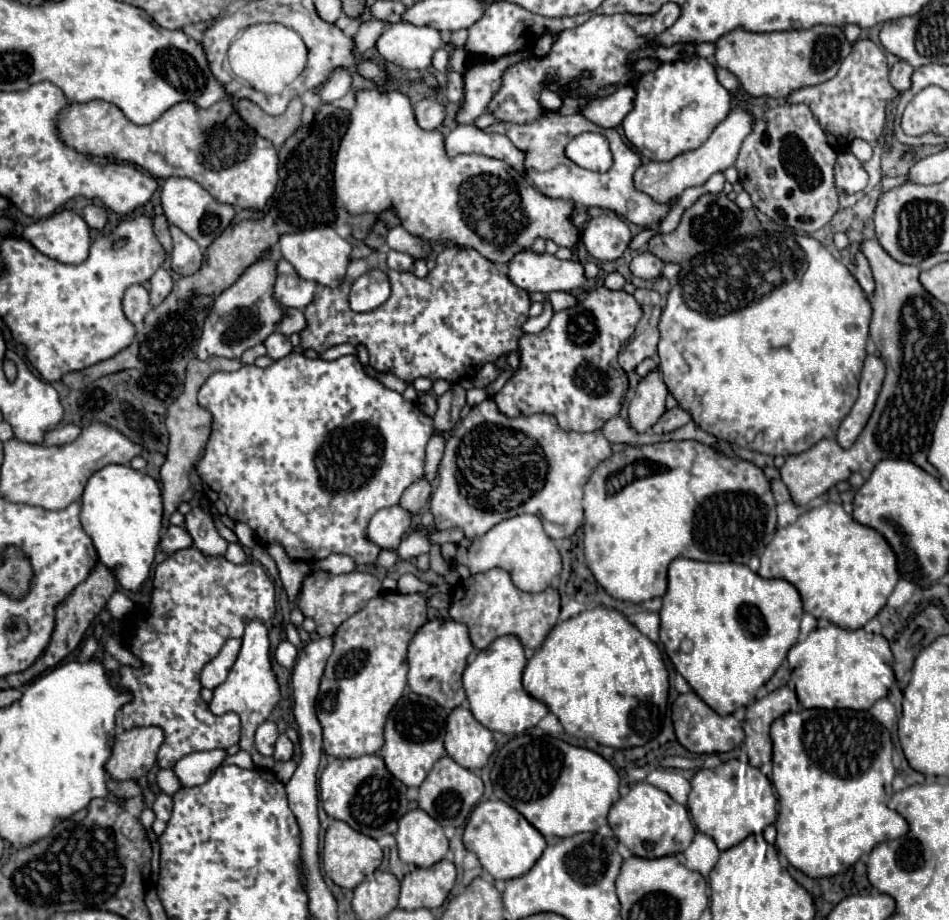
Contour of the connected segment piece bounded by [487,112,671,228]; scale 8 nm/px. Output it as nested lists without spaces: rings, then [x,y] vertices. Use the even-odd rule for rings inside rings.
[[[543,112],[535,122],[531,124],[513,124],[513,122],[503,122],[497,126],[487,128],[487,132],[499,132],[505,134],[519,150],[525,150],[527,160],[527,180],[535,184],[543,194],[549,198],[561,198],[561,200],[571,200],[577,206],[585,208],[605,208],[613,210],[615,214],[627,218],[635,226],[641,228],[655,228],[661,224],[661,220],[669,214],[671,204],[659,204],[645,192],[635,190],[633,186],[633,174],[635,168],[641,166],[641,156],[623,142],[619,132],[615,128],[599,128],[581,114],[571,114],[571,116],[561,116],[557,112]],[[581,132],[601,132],[609,144],[611,144],[611,154],[613,154],[613,166],[601,174],[601,172],[591,172],[585,168],[579,168],[573,164],[569,158],[565,158],[565,146],[571,138],[575,138]]]

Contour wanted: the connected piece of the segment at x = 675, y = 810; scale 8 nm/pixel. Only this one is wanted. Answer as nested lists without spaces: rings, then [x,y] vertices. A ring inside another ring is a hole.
[[[647,782],[635,784],[627,796],[619,798],[611,806],[607,822],[613,828],[617,840],[625,844],[633,856],[641,858],[663,858],[679,854],[691,844],[695,836],[695,826],[689,818],[687,808],[677,804],[667,792]]]

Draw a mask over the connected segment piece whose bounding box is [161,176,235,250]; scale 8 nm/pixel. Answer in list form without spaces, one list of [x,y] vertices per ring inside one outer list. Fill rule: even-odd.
[[[167,178],[161,188],[161,206],[169,224],[179,226],[187,236],[191,236],[203,250],[231,224],[235,208],[231,204],[217,202],[201,184],[191,178]]]

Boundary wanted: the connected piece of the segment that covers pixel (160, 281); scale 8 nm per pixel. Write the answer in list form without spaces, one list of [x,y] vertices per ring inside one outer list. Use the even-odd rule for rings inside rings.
[[[159,268],[155,274],[153,274],[153,278],[149,280],[149,294],[151,294],[151,304],[161,304],[167,296],[169,296],[169,292],[171,292],[171,288],[173,288],[173,278],[171,278],[171,274],[165,270],[165,268]]]

